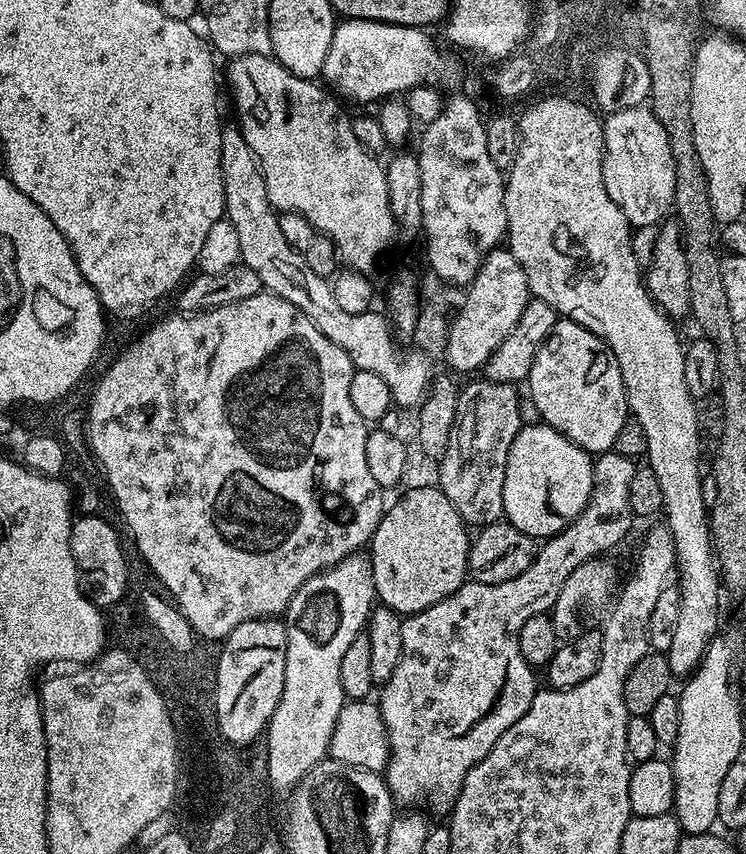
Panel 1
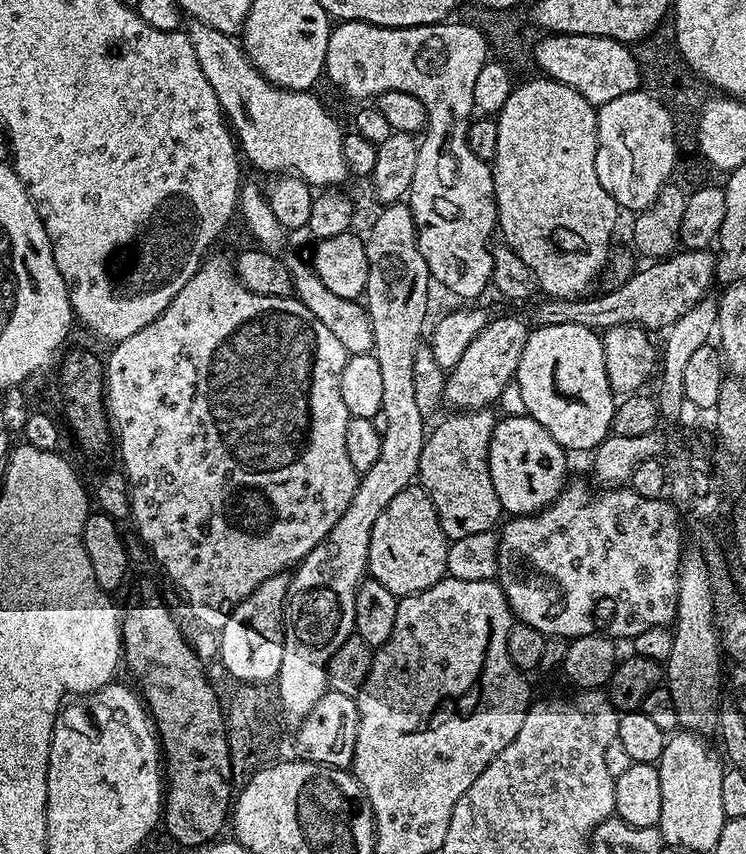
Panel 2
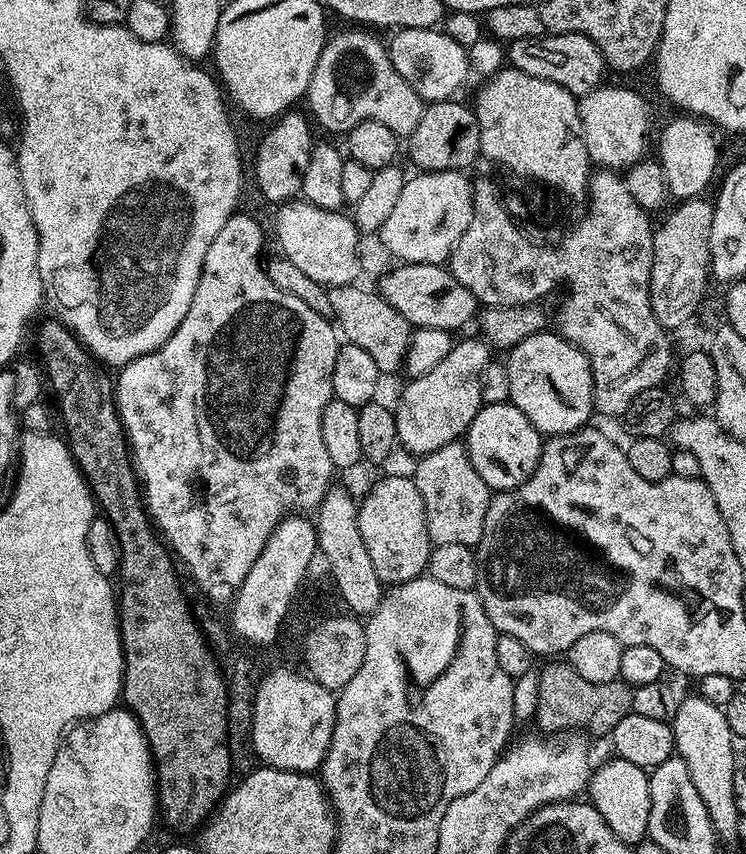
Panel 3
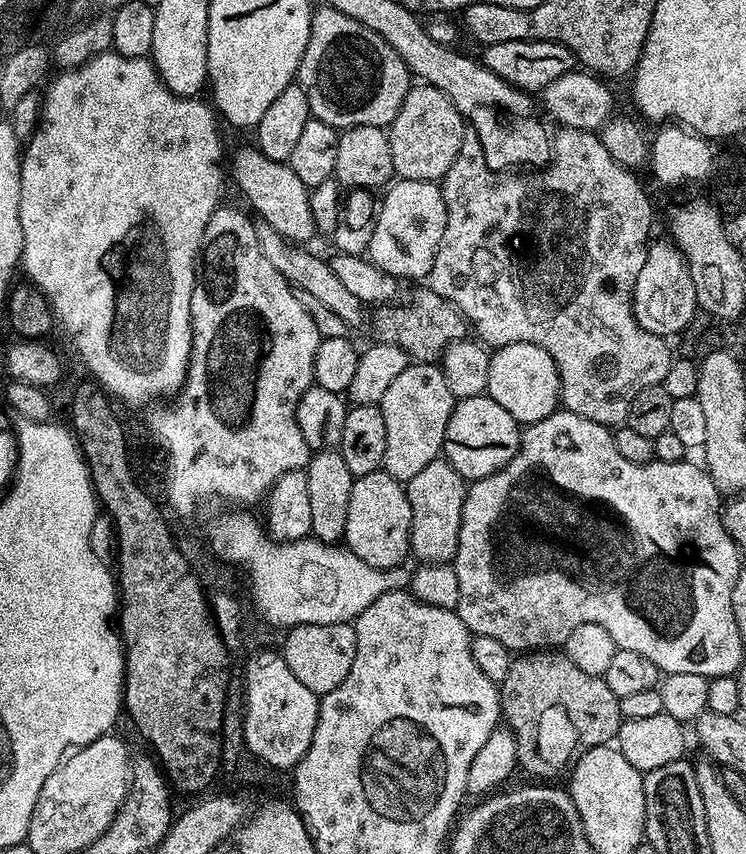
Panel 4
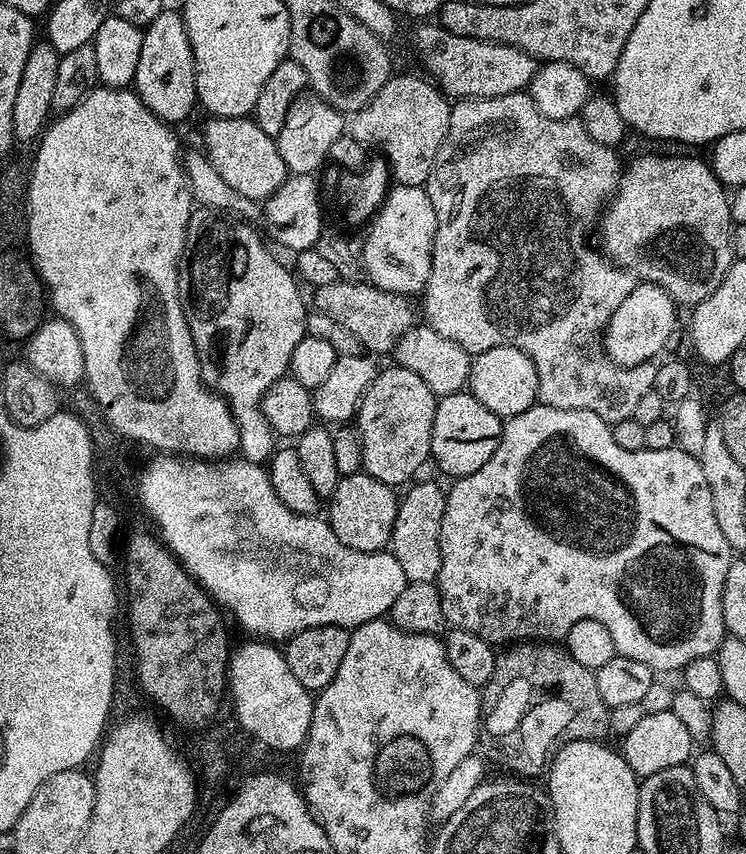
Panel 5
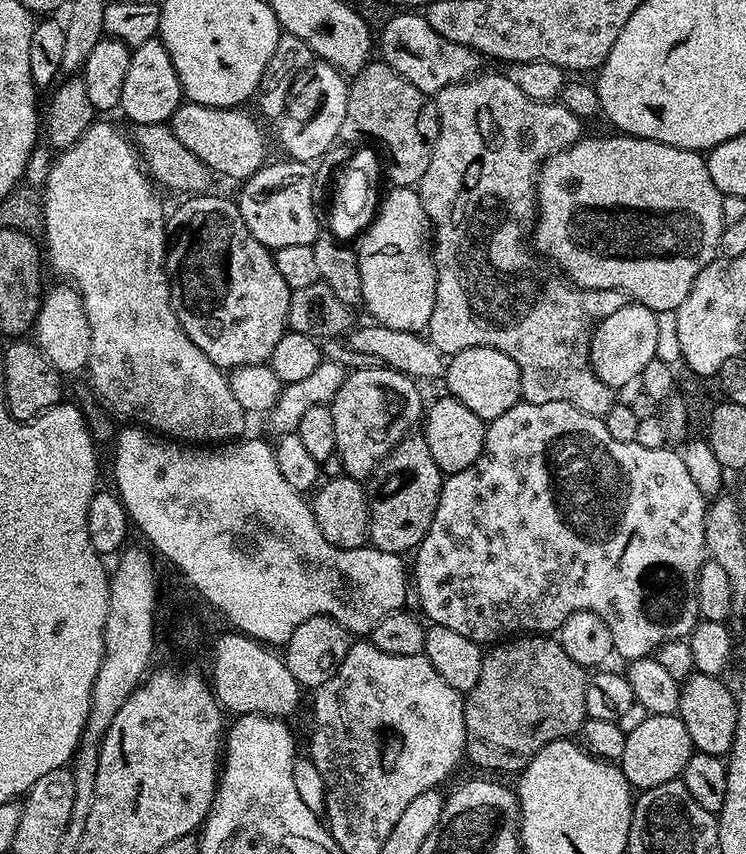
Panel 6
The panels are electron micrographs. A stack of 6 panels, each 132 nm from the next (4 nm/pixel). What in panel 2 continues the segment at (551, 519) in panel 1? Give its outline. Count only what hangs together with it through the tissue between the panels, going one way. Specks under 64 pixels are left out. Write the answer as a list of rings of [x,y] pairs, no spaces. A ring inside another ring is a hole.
[[[504,416],[497,419],[490,438],[490,478],[501,509],[509,517],[532,516],[549,508],[564,491],[568,472],[566,450],[533,416]]]

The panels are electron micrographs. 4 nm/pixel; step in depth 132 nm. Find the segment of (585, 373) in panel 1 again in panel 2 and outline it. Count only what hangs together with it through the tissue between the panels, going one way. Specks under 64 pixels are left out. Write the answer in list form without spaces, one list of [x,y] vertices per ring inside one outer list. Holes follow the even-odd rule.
[[[574,324],[533,327],[514,382],[522,390],[528,415],[569,453],[591,453],[611,433],[618,400],[606,374],[604,341],[599,331]]]

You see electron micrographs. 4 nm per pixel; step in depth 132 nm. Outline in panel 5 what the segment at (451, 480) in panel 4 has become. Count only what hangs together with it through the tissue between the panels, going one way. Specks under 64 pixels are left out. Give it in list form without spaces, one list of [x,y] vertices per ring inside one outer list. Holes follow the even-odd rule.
[[[424,480],[421,484],[415,484],[413,483],[407,489],[409,492],[405,496],[399,497],[390,551],[394,558],[398,558],[408,583],[430,584],[435,581],[442,564],[440,531],[442,530],[442,514],[446,510],[446,492],[443,487],[440,489],[432,480]]]

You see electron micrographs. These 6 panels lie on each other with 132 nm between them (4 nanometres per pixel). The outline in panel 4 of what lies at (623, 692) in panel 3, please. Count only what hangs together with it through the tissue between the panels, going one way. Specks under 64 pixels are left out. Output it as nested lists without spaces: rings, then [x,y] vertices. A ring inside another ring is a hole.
[[[533,650],[517,655],[499,689],[500,711],[516,735],[519,767],[532,776],[556,776],[563,768],[564,771],[571,769],[583,752],[611,745],[622,723],[620,697],[606,686],[603,676],[591,676],[578,670],[560,650]]]

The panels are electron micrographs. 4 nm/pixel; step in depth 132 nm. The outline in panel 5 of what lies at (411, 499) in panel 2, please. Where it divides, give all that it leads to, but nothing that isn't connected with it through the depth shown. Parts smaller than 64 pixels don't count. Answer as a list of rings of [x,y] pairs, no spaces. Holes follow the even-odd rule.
[[[363,470],[341,476],[334,494],[326,504],[326,519],[334,534],[338,534],[338,542],[359,552],[385,551],[392,542],[398,503],[397,493],[392,492],[395,492],[393,485],[378,482],[378,478]]]

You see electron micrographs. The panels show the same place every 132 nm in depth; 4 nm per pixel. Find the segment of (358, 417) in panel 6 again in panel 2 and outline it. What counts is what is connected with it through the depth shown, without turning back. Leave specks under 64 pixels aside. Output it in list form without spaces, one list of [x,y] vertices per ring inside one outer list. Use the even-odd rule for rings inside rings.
[[[500,316],[497,320],[495,317],[480,331],[478,338],[466,346],[462,358],[458,358],[444,382],[444,404],[447,407],[473,412],[475,408],[488,408],[499,401],[502,390],[515,381],[518,362],[526,346],[530,328],[523,322],[516,316]]]

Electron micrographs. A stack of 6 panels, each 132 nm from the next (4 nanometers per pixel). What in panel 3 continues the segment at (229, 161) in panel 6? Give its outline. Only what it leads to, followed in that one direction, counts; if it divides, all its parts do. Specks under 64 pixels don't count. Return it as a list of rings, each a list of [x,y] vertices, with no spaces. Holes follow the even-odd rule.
[[[303,198],[287,201],[275,209],[276,212],[276,240],[280,243],[279,251],[287,260],[294,262],[298,270],[303,270],[314,282],[324,285],[325,289],[355,284],[360,276],[360,239],[362,233],[356,227],[356,221],[351,215],[343,216],[343,211],[322,210],[318,206],[309,204]]]

